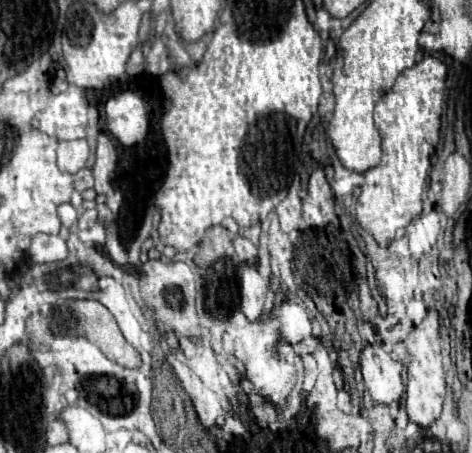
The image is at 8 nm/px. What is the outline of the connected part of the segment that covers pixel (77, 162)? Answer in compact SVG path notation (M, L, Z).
M74 140L74 142L60 142L58 144L58 168L62 172L74 174L80 168L84 168L88 160L88 142L86 140Z

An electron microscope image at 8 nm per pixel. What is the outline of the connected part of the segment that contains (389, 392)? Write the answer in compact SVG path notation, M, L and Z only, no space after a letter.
M368 344L360 356L360 370L364 376L364 384L378 404L396 404L404 394L402 382L402 364L394 362L388 352L380 346Z

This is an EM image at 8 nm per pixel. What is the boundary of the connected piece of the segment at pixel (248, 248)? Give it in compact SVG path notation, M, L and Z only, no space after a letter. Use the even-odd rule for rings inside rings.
M234 236L234 248L236 248L236 258L238 262L250 262L256 264L256 246L244 238L244 236Z

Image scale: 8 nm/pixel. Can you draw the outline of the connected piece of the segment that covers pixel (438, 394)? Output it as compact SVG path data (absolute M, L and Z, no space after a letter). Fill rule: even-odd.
M428 312L428 316L422 320L422 324L412 328L410 336L404 342L406 348L408 348L408 354L410 354L408 384L406 384L406 390L408 390L406 410L408 410L410 422L414 422L414 424L418 424L422 428L428 428L430 424L436 422L436 418L440 416L442 400L444 400L444 392L446 392L438 328L440 328L438 326L438 312Z

